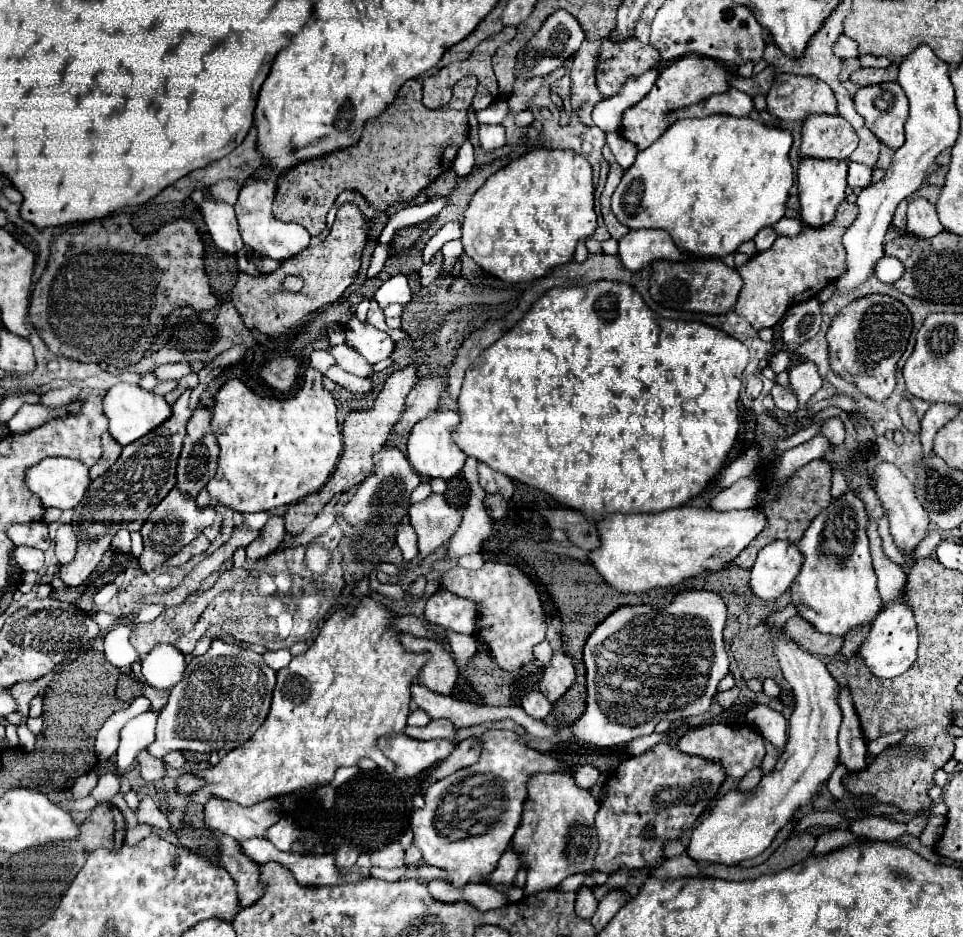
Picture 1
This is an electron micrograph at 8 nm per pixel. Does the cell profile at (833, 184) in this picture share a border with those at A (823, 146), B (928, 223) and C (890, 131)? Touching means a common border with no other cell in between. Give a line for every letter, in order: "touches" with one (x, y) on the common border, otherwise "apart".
A: touches (824, 160)
B: apart
C: apart

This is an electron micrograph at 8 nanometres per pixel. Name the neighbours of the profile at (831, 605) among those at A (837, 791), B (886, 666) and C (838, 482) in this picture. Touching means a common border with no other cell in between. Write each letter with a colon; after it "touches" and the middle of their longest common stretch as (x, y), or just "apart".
A: apart
B: touches (877, 614)
C: touches (841, 496)

